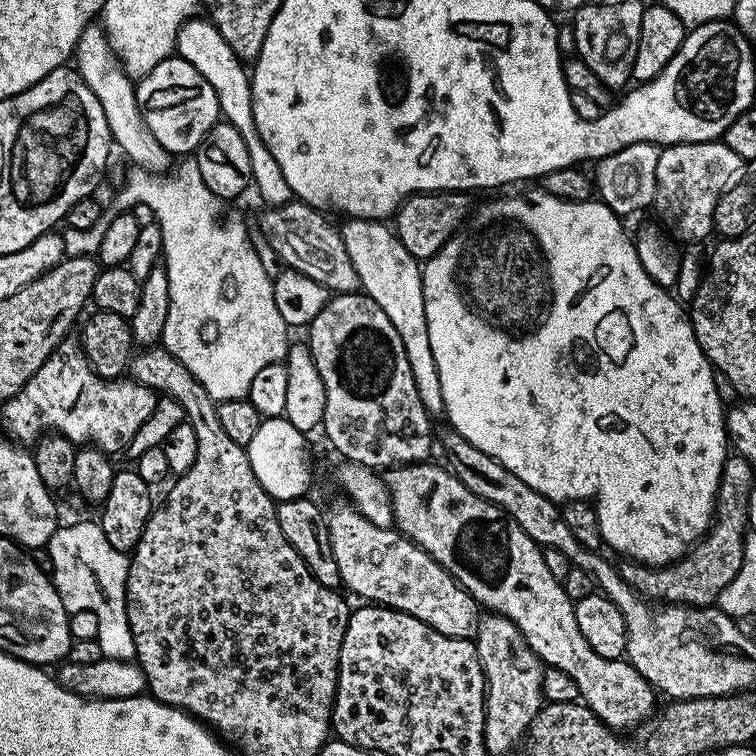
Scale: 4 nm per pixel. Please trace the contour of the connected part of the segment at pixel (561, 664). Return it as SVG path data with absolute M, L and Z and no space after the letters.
M432 463L402 464L383 473L382 479L388 485L392 499L395 527L403 536L426 550L434 562L441 564L473 596L481 609L510 618L510 622L522 630L537 658L547 667L562 670L562 674L570 677L574 686L578 686L579 699L608 728L621 734L639 728L657 707L656 689L646 682L646 678L642 678L642 674L638 674L638 670L634 670L627 659L607 660L602 658L602 654L594 654L594 650L590 650L590 642L582 638L578 618L574 618L576 605L564 593L563 583L550 574L550 570L546 570L541 545L535 544L530 534L526 534L526 530L522 530L522 526L518 526L518 522L514 522L514 518L507 516L497 504L486 502L486 498L478 498L478 494L471 492L451 470Z

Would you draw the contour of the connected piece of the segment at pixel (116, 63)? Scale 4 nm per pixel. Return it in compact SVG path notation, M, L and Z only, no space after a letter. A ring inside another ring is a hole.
M99 23L89 24L82 38L78 38L74 53L74 67L86 82L86 86L90 86L90 90L98 98L106 114L106 122L110 126L113 145L117 149L121 148L133 160L131 163L135 167L147 172L163 173L173 163L173 153L162 147L158 138L154 138L154 134L150 134L136 101L136 84L133 77L125 72L119 58L116 57L116 51L110 46L108 35L104 33Z

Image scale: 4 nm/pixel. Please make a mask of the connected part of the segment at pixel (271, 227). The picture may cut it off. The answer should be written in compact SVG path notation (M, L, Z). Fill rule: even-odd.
M293 202L283 204L281 208L268 208L265 213L260 220L259 231L266 242L270 242L274 254L278 254L281 265L306 274L306 278L314 278L314 282L332 294L355 292L361 287L337 225L332 225L321 209L312 208L303 202Z

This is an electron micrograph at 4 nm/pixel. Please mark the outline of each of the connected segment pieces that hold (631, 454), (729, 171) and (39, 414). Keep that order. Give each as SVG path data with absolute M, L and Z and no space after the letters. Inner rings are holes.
M535 191L525 196L488 200L481 208L479 205L463 225L462 234L447 240L429 260L423 261L426 326L441 379L443 415L452 423L449 424L451 431L490 454L490 458L502 462L510 474L518 474L518 478L538 490L538 494L557 502L594 497L601 541L621 552L621 557L653 566L673 564L681 560L712 525L722 466L730 455L726 404L718 398L718 390L714 390L713 366L694 334L685 305L669 289L654 283L642 262L638 262L633 237L624 236L619 215L596 198L559 200L554 194Z
M707 140L697 144L673 144L661 151L657 164L657 186L654 211L656 210L659 223L677 241L680 242L704 242L708 235L713 235L712 219L714 218L714 206L718 198L727 188L732 187L744 177L746 162L730 150L722 142Z
M65 339L46 362L22 386L14 398L3 401L7 435L24 446L32 446L49 430L70 438L77 446L95 446L109 454L123 453L138 434L138 426L150 418L158 396L134 378L103 380L80 351L75 339Z

